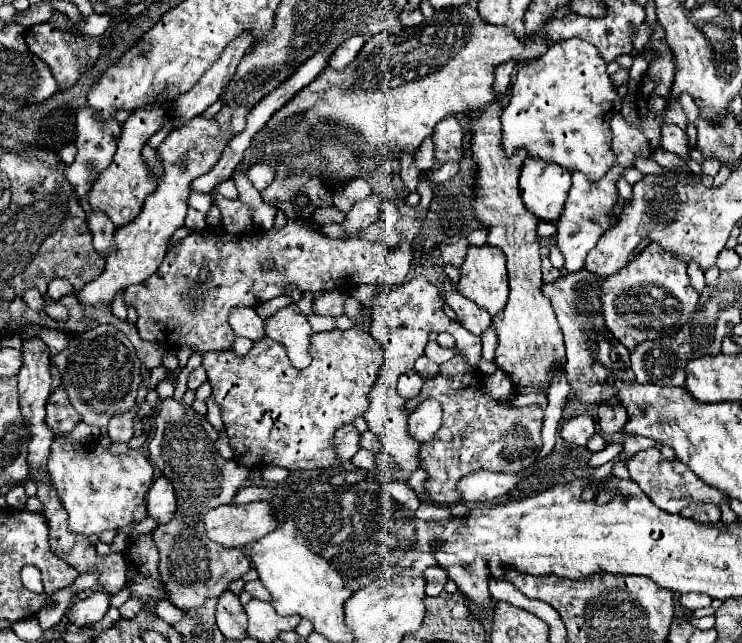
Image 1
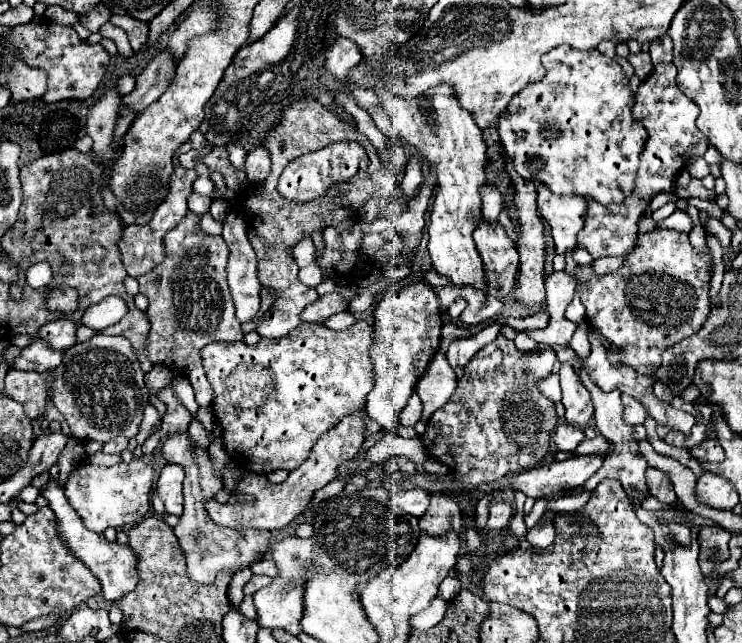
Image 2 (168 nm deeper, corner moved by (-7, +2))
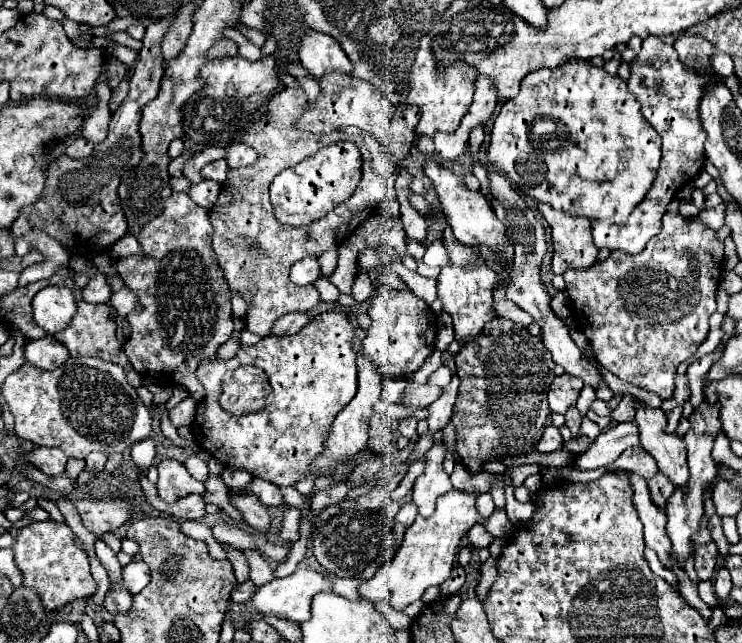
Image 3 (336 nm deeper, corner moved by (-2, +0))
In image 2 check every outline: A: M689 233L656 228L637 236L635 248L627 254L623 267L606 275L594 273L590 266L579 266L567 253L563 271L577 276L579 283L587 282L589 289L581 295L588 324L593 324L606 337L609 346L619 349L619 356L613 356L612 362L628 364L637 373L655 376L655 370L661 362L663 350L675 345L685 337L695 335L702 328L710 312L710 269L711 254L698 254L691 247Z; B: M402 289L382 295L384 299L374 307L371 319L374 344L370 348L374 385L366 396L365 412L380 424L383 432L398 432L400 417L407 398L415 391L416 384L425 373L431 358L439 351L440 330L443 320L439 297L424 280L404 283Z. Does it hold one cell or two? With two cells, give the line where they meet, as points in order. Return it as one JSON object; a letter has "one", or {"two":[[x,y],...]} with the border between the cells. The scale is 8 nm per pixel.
{"A":"one","B":"one"}

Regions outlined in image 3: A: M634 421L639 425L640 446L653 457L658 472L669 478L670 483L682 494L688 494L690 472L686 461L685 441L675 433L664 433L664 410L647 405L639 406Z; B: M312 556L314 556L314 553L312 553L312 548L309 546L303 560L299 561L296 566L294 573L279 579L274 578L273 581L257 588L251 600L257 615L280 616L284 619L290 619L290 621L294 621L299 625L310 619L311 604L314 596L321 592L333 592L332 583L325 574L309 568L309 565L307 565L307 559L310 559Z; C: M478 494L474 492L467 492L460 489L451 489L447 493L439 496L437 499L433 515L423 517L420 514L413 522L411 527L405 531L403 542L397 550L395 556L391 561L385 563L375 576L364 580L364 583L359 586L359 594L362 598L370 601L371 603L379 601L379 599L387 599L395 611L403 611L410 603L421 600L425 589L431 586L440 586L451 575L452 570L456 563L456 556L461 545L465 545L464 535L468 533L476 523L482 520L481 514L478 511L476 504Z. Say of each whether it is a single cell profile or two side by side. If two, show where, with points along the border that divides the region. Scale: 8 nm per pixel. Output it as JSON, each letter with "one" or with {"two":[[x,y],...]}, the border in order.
{"A":"one","B":"one","C":"one"}

